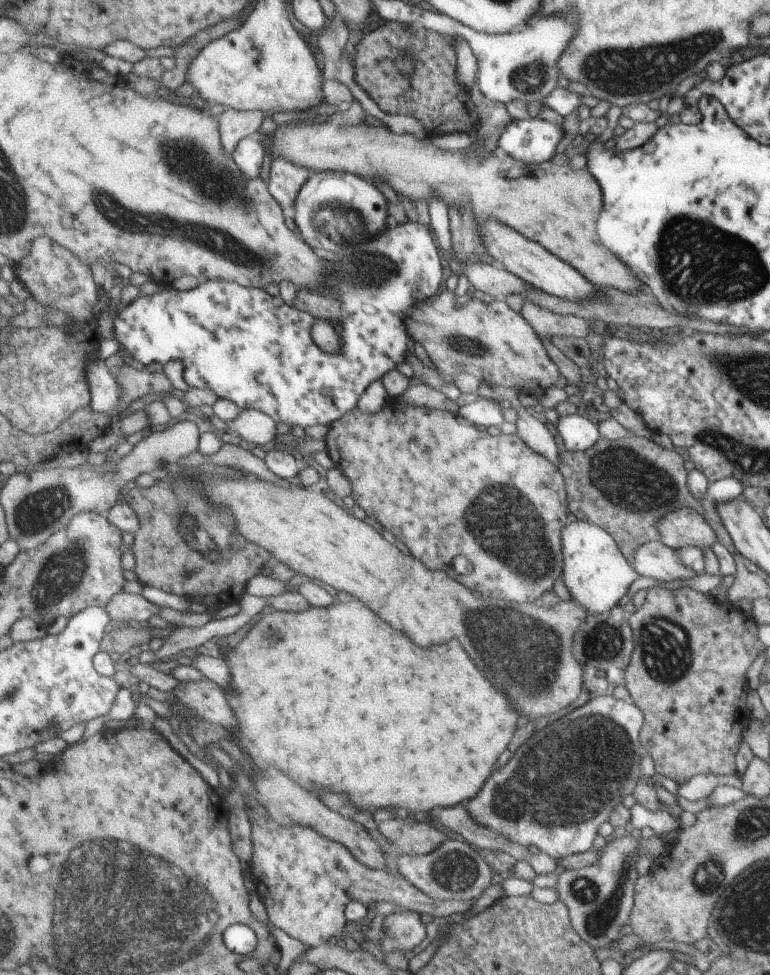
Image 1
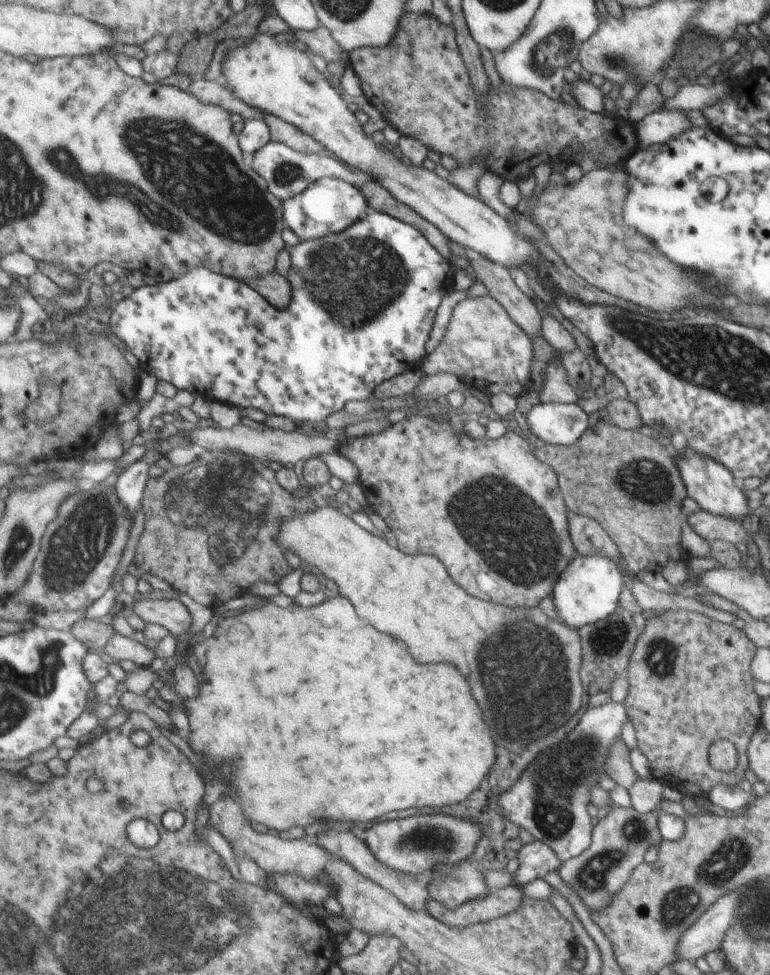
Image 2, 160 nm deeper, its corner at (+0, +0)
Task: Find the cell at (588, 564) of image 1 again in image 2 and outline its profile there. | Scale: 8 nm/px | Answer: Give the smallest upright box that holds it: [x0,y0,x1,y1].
[552,554,621,629]

